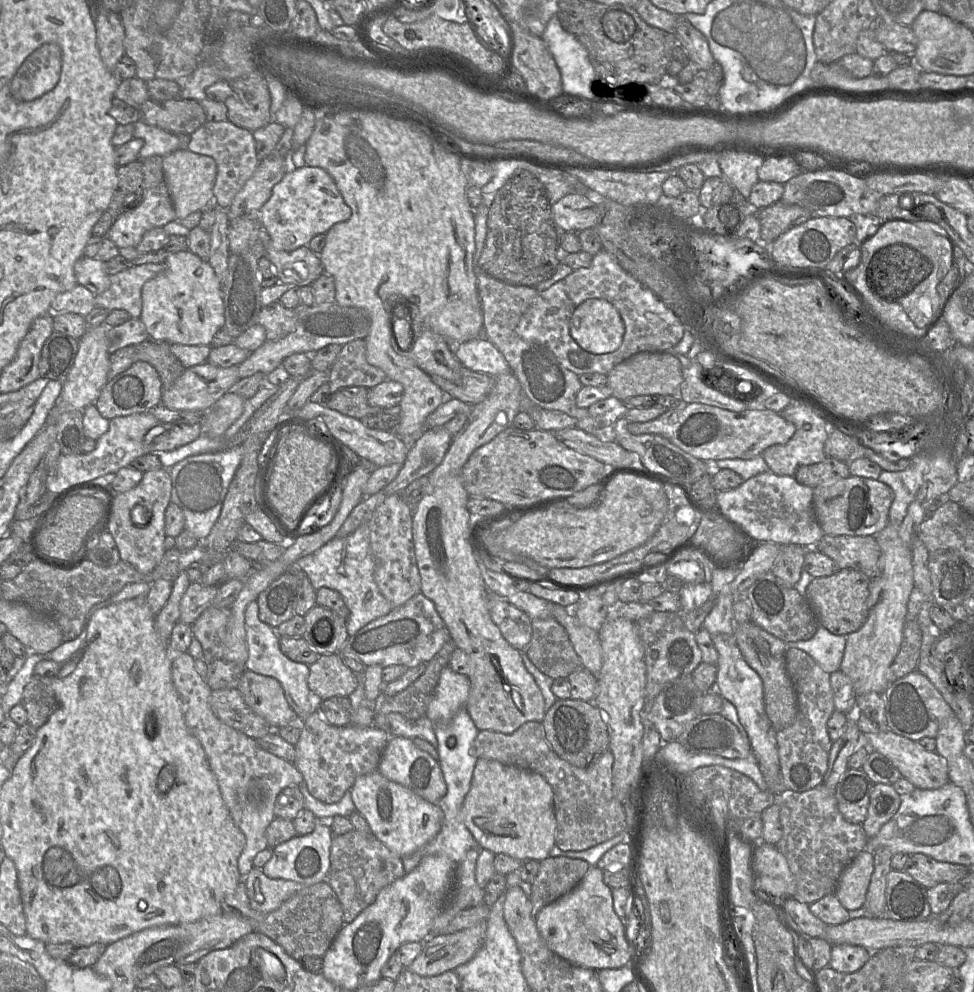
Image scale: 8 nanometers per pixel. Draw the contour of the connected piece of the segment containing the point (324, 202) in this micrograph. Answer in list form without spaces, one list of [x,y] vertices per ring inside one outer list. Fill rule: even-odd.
[[[312,166],[287,172],[258,212],[267,241],[280,251],[307,246],[314,236],[326,234],[333,225],[348,220],[350,216],[351,208],[345,203],[331,175],[322,168]]]

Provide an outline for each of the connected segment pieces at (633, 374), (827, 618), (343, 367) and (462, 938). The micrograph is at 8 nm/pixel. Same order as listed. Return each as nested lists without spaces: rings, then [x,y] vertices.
[[[639,352],[616,365],[607,376],[612,395],[621,401],[640,395],[678,394],[682,382],[682,364],[673,352]]]
[[[839,569],[831,576],[814,578],[806,589],[805,597],[819,625],[833,634],[847,636],[860,629],[867,620],[869,583],[870,579],[855,569]]]
[[[357,339],[342,346],[330,368],[328,383],[334,390],[352,386],[370,389],[387,379],[384,371],[367,362],[365,339]]]
[[[486,922],[456,932],[429,936],[423,950],[407,967],[420,976],[437,976],[468,962],[484,942]]]

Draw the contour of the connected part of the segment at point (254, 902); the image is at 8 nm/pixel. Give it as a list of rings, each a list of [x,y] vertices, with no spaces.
[[[255,867],[244,877],[244,884],[251,907],[263,914],[276,910],[305,887],[292,880],[269,878],[262,869]]]

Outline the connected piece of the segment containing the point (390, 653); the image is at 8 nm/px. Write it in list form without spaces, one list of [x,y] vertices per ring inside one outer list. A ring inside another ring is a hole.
[[[418,593],[402,606],[393,608],[383,617],[377,618],[348,640],[338,653],[359,659],[366,667],[381,665],[404,665],[408,668],[428,663],[450,639],[448,628],[437,612],[434,603]]]

